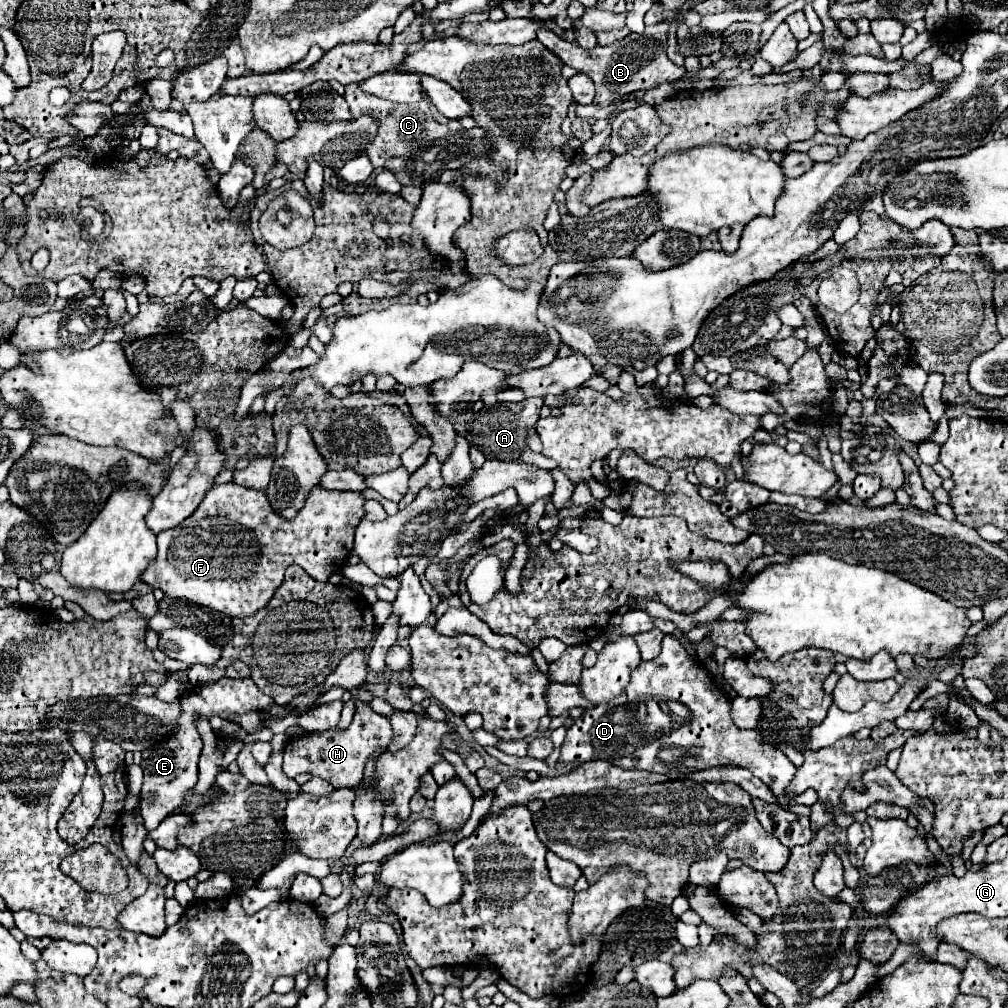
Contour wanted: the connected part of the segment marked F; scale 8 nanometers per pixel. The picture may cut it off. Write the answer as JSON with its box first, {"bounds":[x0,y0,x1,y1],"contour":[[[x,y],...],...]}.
{"bounds":[142,457,364,617],"contour":[[[262,457],[254,459],[246,469],[234,469],[234,483],[214,485],[198,505],[198,509],[188,519],[184,519],[184,523],[162,531],[158,535],[158,555],[142,573],[142,581],[156,589],[162,589],[168,597],[188,599],[230,617],[246,617],[268,605],[284,579],[286,567],[292,563],[304,567],[306,573],[316,581],[328,581],[332,573],[340,571],[352,553],[354,531],[364,515],[362,495],[354,491],[328,491],[322,487],[314,487],[306,497],[302,511],[298,511],[294,519],[282,519],[282,515],[278,515],[270,507],[266,493],[254,491],[268,487],[272,463],[272,457]]]}

